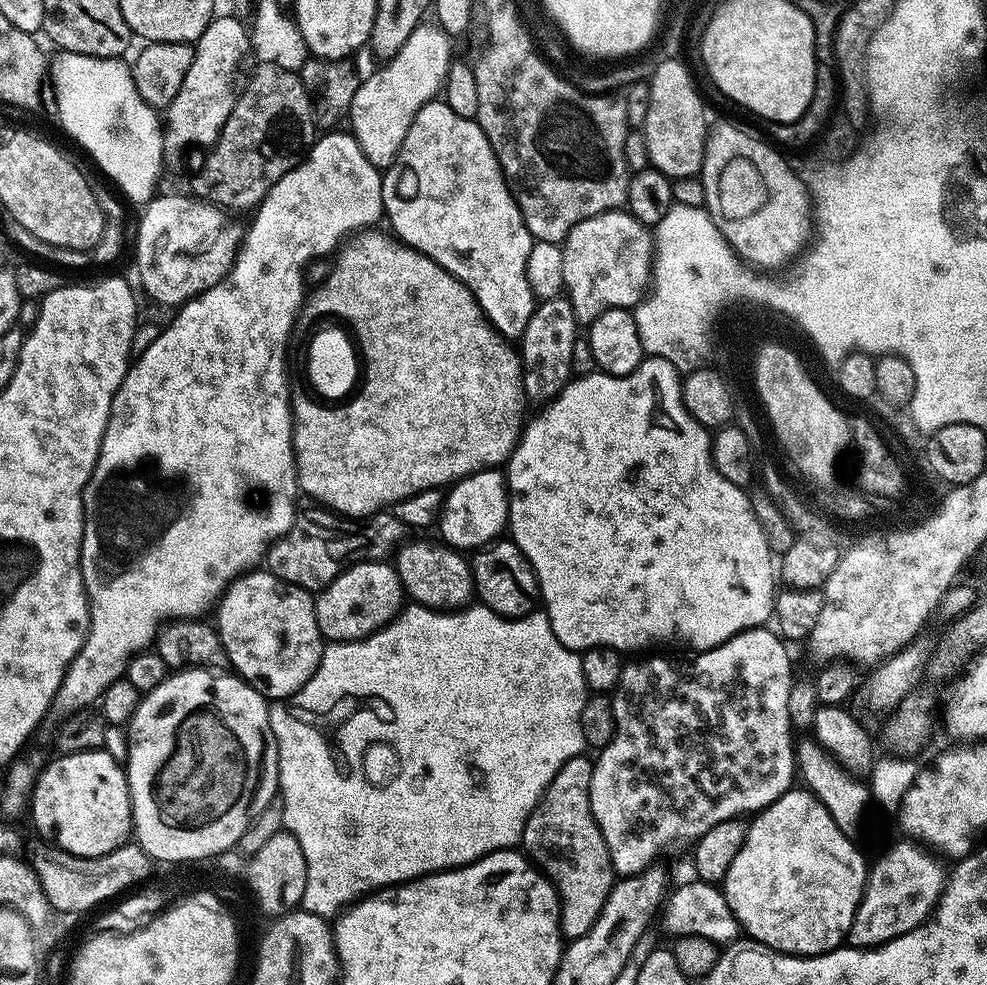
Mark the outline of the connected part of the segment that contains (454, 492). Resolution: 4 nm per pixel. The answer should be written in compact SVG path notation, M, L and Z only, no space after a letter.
M486 468L483 472L475 472L457 480L455 484L447 489L444 498L444 511L440 513L438 529L440 528L439 539L447 547L457 550L472 548L480 550L493 543L508 527L508 482L503 471Z

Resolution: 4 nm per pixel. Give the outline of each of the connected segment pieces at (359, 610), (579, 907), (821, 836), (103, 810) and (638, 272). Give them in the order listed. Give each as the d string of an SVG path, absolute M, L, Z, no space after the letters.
M365 560L362 564L352 564L344 569L334 582L330 582L315 597L316 617L320 635L328 642L343 642L346 640L364 640L374 634L379 628L385 628L392 620L400 615L406 604L404 583L400 581L395 567L391 563L378 560Z
M581 754L570 758L570 762L554 774L550 786L524 824L522 841L523 851L556 887L556 896L560 899L560 930L568 942L594 926L614 883L610 854L590 810L588 791L593 761L586 757Z
M807 790L796 791L788 791L785 796L778 798L769 808L757 812L751 817L744 845L742 850L738 850L738 858L734 858L734 862L730 862L726 878L722 881L722 891L730 910L736 915L741 929L751 939L764 944L767 948L774 949L776 952L783 952L785 956L821 956L823 952L833 952L835 948L839 948L845 943L850 930L850 922L854 922L854 914L858 910L860 899L864 897L864 885L868 878L869 865L864 864L863 854L852 845L855 844L853 837L842 834L842 830L838 830L838 822L834 822L834 818L830 818L830 810L826 810L826 806L822 806L818 797Z
M108 753L60 756L39 769L32 785L30 813L45 841L79 856L105 856L133 835L132 799L125 769Z
M627 210L603 212L578 222L562 242L562 278L566 299L580 326L593 324L606 310L635 309L644 299L652 275L654 236Z

